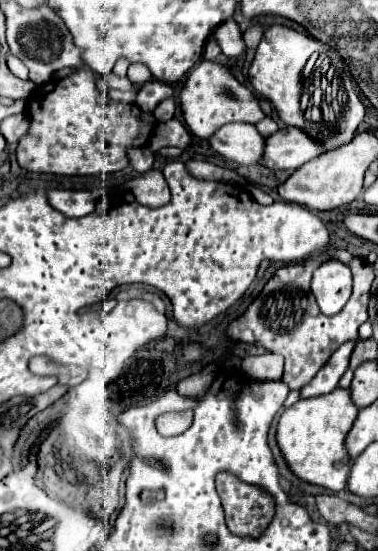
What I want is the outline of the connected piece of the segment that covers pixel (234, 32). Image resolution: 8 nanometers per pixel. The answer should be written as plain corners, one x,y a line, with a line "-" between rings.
228,18
226,22
222,22
212,36
218,42
222,54
228,56
228,58
230,56
238,56
238,54
242,54
242,50
246,50
246,44
242,40
240,28
238,28
238,24
232,18

